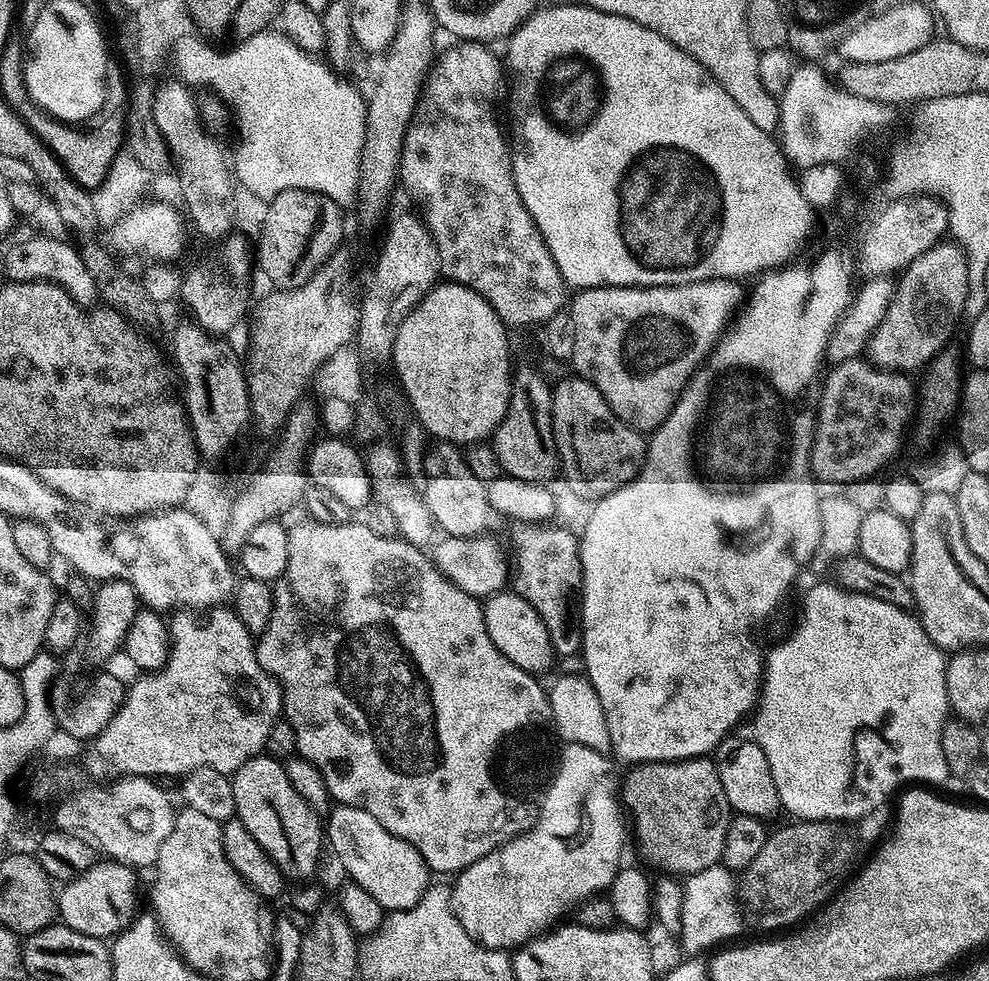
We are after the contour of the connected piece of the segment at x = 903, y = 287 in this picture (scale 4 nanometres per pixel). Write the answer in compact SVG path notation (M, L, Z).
M941 242L914 258L897 280L892 301L868 339L866 356L878 369L919 373L949 347L948 339L956 323L961 323L968 293L968 257L959 244Z

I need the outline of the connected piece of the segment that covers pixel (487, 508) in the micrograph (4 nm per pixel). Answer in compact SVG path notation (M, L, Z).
M446 442L438 447L440 447L438 450L427 449L424 456L428 488L423 497L427 509L430 510L435 525L439 525L445 535L454 537L481 535L500 520L486 495L486 482L474 477L457 445Z

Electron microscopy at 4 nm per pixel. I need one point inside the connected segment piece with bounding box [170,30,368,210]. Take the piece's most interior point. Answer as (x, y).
(303, 126)

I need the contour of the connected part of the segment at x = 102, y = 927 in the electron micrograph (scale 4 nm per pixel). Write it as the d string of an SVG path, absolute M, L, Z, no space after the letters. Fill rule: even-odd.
M97 862L85 872L73 875L58 892L58 916L67 928L101 938L112 938L124 931L137 915L137 873L126 864Z

